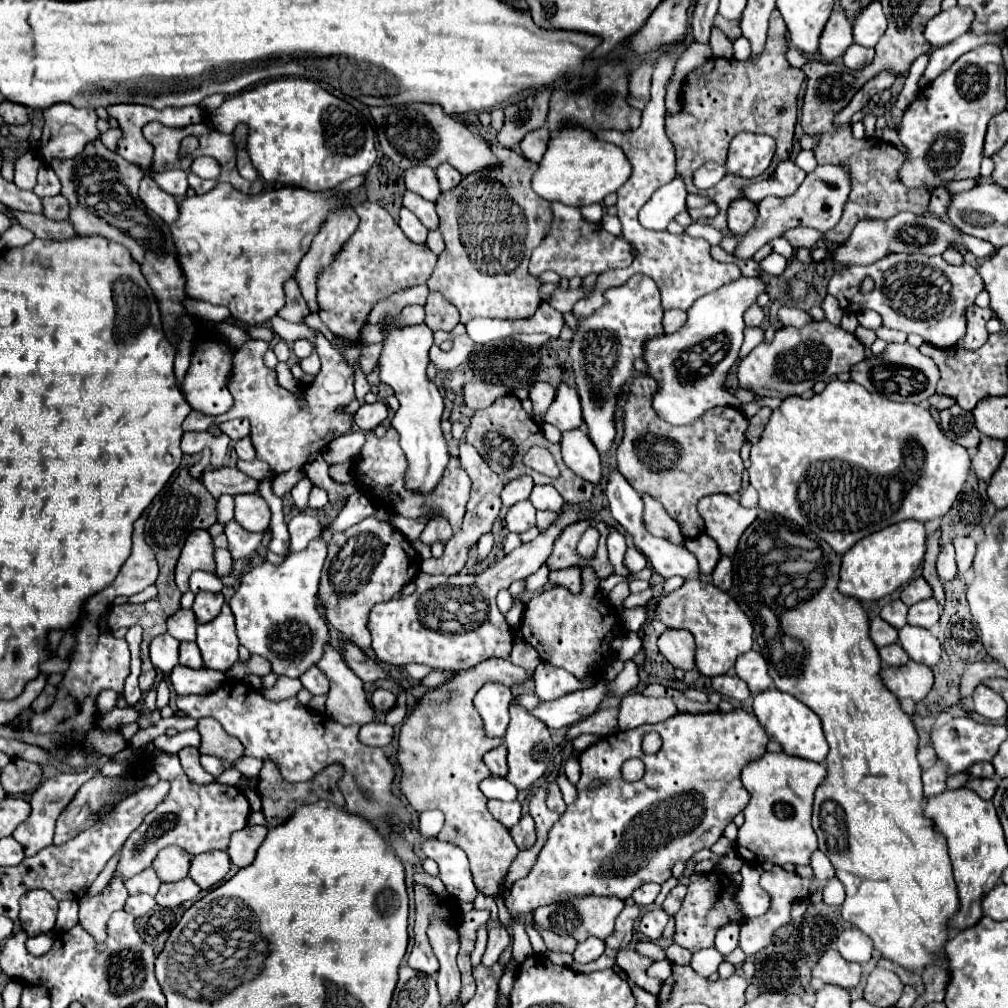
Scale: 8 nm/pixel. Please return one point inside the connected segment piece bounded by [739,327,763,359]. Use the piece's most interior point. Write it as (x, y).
(753, 335)

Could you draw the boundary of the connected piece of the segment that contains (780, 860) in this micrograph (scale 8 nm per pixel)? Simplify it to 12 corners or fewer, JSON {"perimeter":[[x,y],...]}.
{"perimeter":[[765,753],[741,771],[751,799],[737,847],[809,865],[825,765]]}

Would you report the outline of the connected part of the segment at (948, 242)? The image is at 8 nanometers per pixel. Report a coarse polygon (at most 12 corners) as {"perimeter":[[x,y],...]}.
{"perimeter":[[933,215],[859,221],[835,265],[871,265],[889,253],[943,255],[963,247],[979,259],[991,243]]}

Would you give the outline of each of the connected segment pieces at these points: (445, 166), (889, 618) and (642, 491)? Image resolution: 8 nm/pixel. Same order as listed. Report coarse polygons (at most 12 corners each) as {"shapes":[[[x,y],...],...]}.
{"shapes":[[[449,163],[435,169],[441,191],[453,189],[461,181],[459,171]],[[901,599],[881,609],[895,629],[907,625],[907,605]],[[659,385],[629,387],[617,469],[639,495],[673,505],[689,539],[701,497],[741,489],[749,423],[715,407],[675,427]]]}

